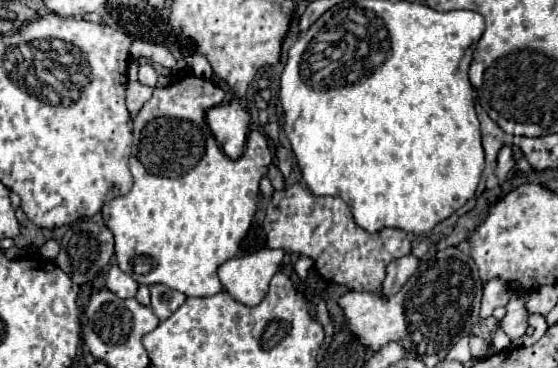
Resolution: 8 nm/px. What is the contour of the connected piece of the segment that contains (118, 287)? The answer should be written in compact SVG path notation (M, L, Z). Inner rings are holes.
M113 266L107 274L107 288L115 292L119 298L133 298L137 294L137 282L119 270L119 266Z

